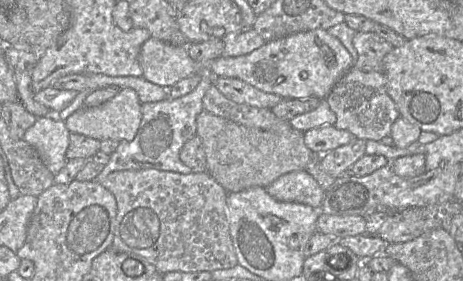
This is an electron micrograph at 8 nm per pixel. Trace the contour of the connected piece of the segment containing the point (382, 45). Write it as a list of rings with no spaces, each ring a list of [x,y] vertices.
[[[356,32],[353,45],[358,53],[354,67],[365,72],[383,72],[384,58],[394,48],[375,32]]]

